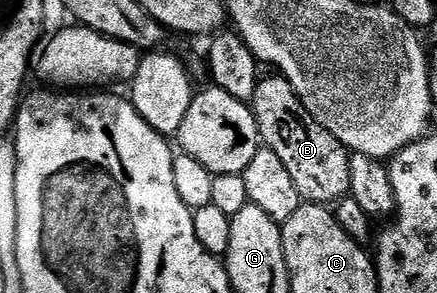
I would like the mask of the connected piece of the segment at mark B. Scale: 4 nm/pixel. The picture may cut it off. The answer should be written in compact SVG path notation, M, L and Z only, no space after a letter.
M259 78L258 87L254 91L252 110L254 119L258 122L259 140L270 147L272 153L280 157L280 161L284 161L305 202L330 205L349 196L348 165L351 152L335 135L328 133L324 125L317 123L308 114L286 79L274 78Z

